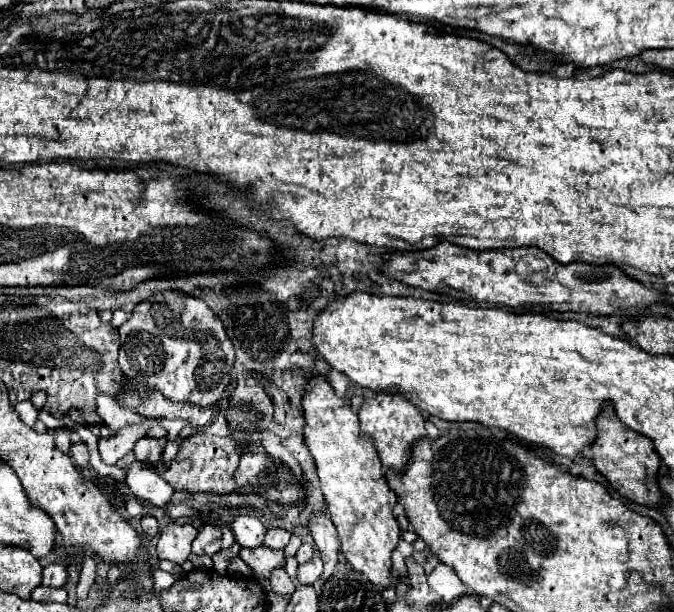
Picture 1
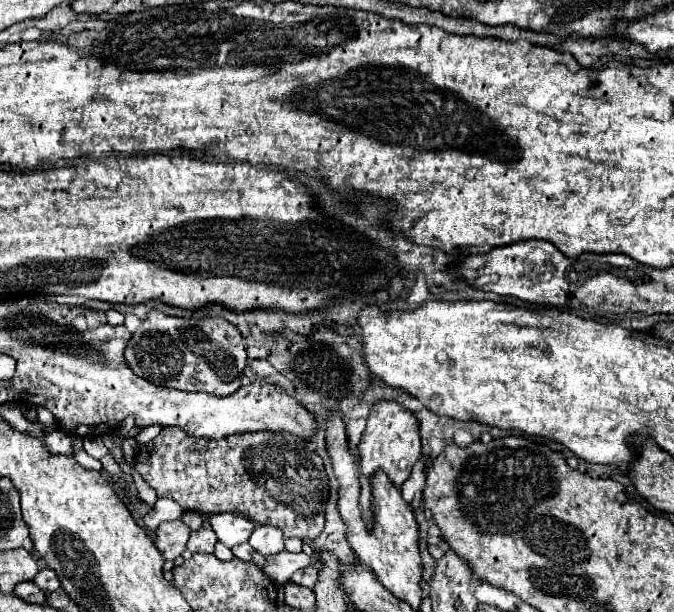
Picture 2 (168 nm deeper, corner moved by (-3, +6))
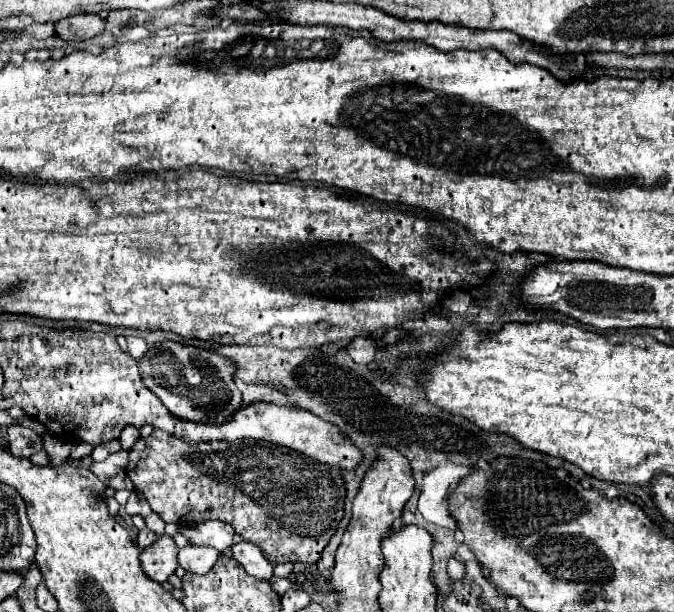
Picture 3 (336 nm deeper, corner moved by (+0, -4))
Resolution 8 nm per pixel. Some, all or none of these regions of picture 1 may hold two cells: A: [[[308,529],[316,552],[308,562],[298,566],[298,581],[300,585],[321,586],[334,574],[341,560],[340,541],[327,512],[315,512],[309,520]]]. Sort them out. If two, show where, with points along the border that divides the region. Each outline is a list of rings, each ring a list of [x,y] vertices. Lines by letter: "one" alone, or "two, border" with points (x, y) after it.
A: two, border (316, 550), (323, 563), (319, 583)

